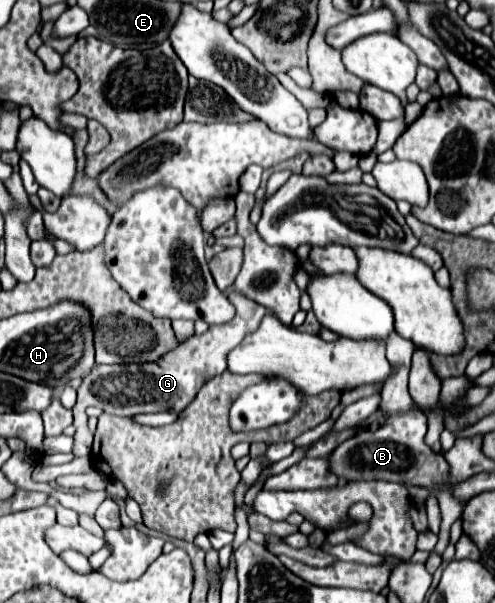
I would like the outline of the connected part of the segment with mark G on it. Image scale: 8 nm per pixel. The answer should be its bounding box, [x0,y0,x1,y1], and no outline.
[73,288,265,456]

